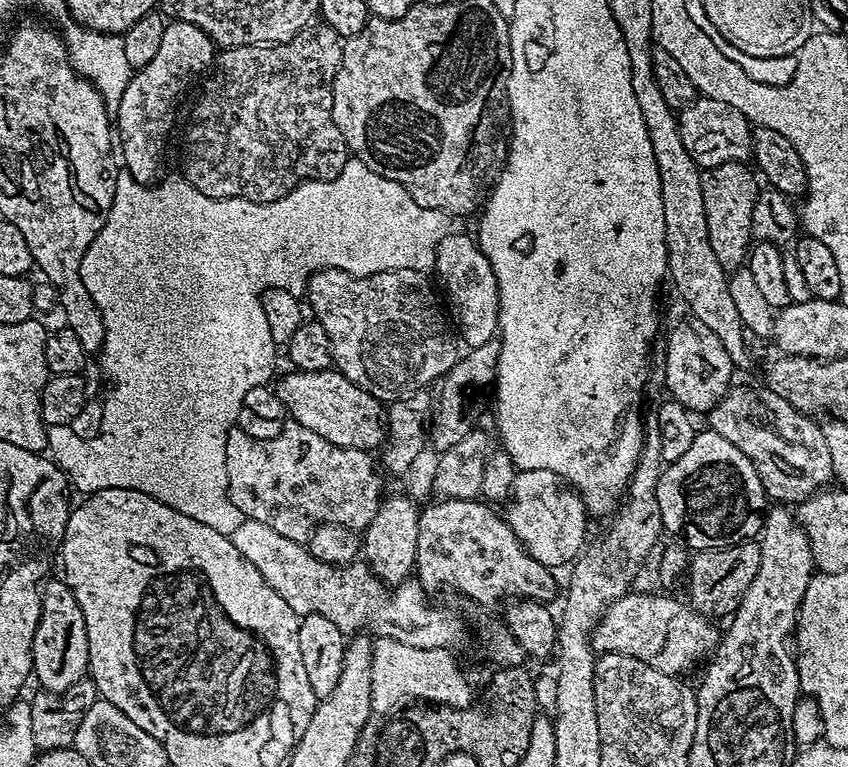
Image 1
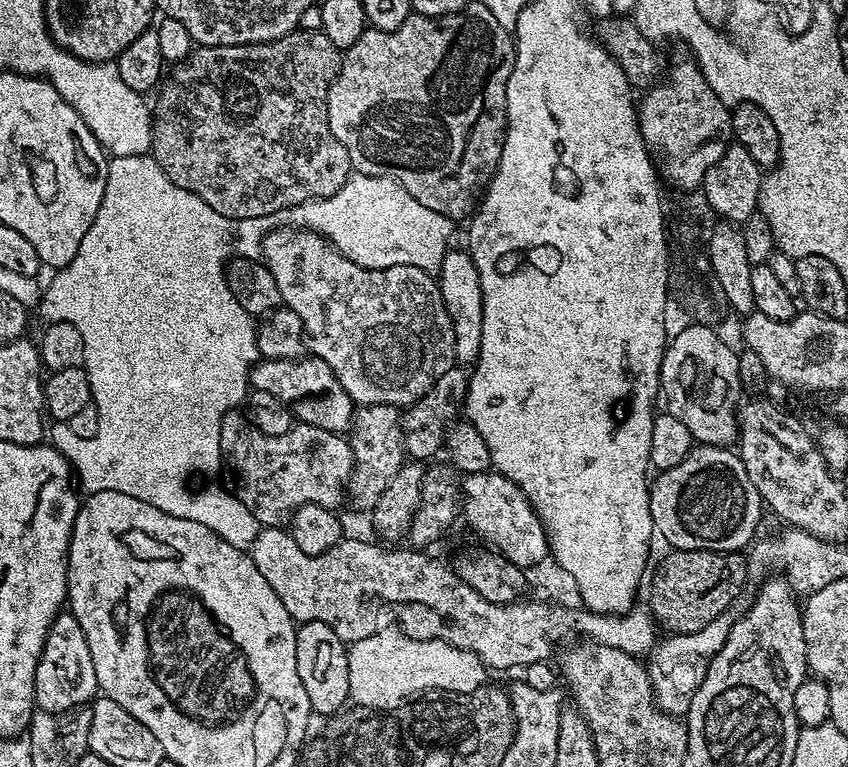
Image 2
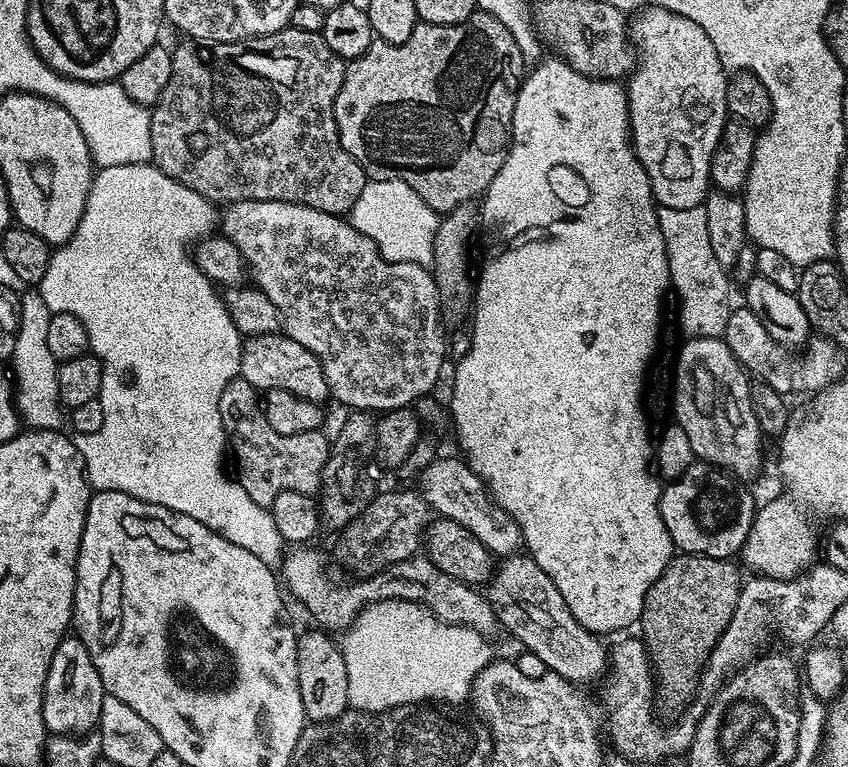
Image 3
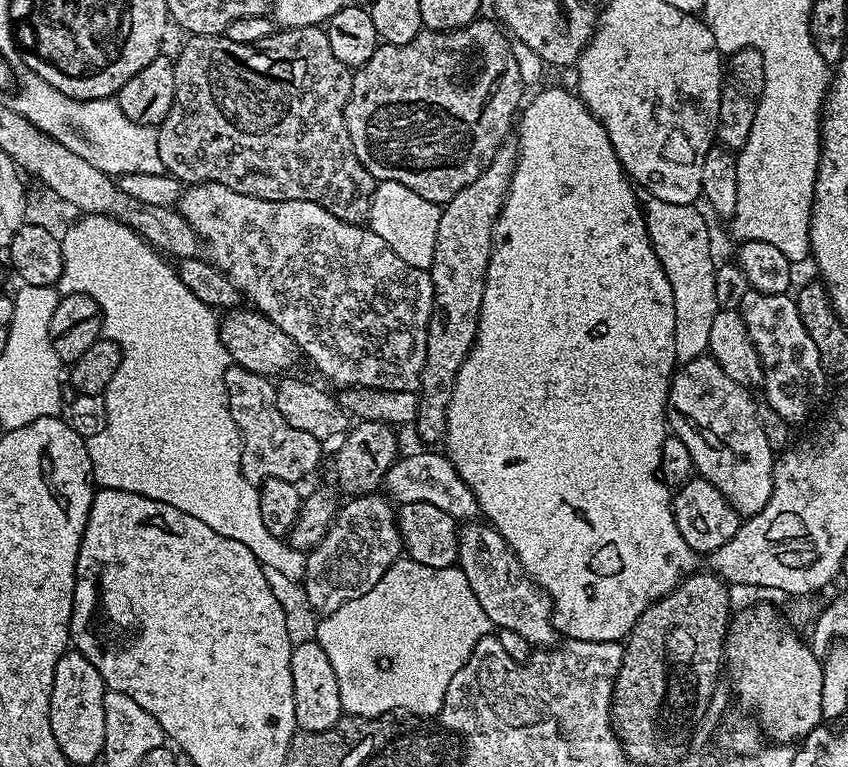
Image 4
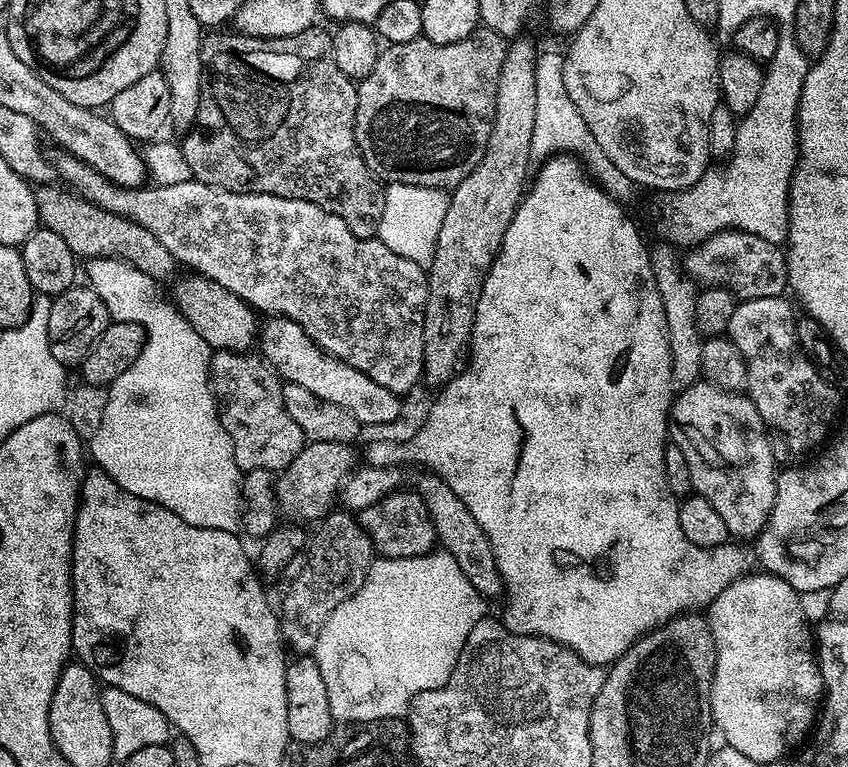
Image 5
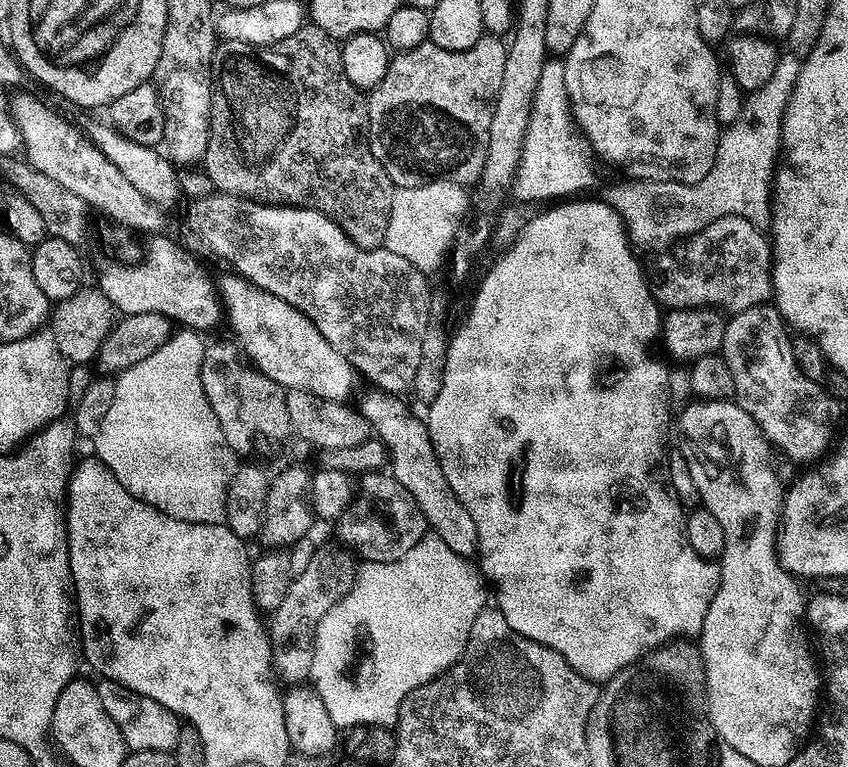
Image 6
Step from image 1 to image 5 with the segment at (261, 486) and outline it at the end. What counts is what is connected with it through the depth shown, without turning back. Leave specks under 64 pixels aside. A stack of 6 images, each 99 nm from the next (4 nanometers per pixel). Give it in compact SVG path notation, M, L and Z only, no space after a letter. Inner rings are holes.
M213 351L210 379L220 419L230 434L241 473L266 470L279 474L298 458L306 437L284 405L284 384L275 368L259 355Z

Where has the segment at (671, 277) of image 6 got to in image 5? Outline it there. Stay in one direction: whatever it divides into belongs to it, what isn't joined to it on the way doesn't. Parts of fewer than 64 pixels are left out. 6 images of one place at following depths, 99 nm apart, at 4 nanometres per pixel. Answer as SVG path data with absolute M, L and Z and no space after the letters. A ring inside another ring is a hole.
M715 232L710 238L700 241L691 249L686 260L686 272L697 285L709 288L729 288L737 301L754 298L770 298L784 296L788 288L788 257L785 249L774 242L766 242L766 238L758 238L758 234L749 232Z

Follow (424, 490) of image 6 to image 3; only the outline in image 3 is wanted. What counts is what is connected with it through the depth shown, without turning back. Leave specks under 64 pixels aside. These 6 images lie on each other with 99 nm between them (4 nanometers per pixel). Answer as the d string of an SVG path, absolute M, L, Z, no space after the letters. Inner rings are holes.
M517 554L515 556L506 556L499 561L498 567L492 573L492 579L486 588L486 595L493 608L496 610L496 618L501 629L505 628L522 647L528 652L533 652L538 659L545 665L543 666L549 672L556 672L562 678L566 678L572 684L583 686L591 680L599 681L605 675L606 669L610 664L610 652L597 633L586 630L570 614L566 606L566 598L558 594L558 586L534 562L532 557L527 554Z

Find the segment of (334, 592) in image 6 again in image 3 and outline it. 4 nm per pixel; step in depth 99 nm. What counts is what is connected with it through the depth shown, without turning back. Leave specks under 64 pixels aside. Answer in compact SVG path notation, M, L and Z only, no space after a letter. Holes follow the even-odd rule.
M381 491L366 506L359 520L339 533L340 545L336 556L348 572L357 572L357 577L372 576L392 564L410 560L421 551L424 533L428 531L430 509L419 495L408 492Z

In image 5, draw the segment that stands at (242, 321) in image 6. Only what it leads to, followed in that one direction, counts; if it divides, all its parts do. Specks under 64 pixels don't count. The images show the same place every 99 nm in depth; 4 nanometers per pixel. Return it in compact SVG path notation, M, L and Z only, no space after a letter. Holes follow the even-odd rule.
M272 316L265 320L268 321L265 324L263 321L258 332L259 351L287 383L303 386L310 394L350 410L362 426L390 424L399 418L403 400L399 393L387 390L337 356L328 355L298 326L298 322L287 320L284 316Z

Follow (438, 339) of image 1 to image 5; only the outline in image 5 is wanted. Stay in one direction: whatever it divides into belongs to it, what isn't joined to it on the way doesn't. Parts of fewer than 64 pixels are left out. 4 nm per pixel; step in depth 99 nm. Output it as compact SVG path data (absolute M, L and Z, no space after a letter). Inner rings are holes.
M64 154L61 157L61 160L58 160L59 171L62 176L69 180L69 182L67 181L69 185L77 186L72 185L79 192L79 195L99 205L100 208L115 213L116 216L125 216L129 220L146 226L146 230L150 230L150 234L154 234L154 238L158 238L158 242L162 242L162 246L166 246L166 250L170 250L170 254L174 254L176 261L183 267L185 264L186 267L192 268L188 270L193 273L218 282L218 286L226 286L226 290L230 290L239 300L245 300L247 304L252 305L257 313L268 312L264 314L284 316L287 320L298 322L298 326L313 339L313 342L321 350L327 352L330 356L337 356L342 362L348 363L356 370L369 375L374 382L378 382L387 390L406 394L415 384L421 383L424 375L424 307L428 297L428 273L421 265L410 262L410 258L402 258L402 254L394 254L394 250L387 248L378 238L371 240L358 238L350 230L350 226L346 226L346 222L342 222L342 218L338 218L333 212L328 212L325 208L318 207L317 204L311 204L309 200L295 200L294 198L271 196L261 192L233 192L230 188L221 188L219 184L206 184L203 180L195 178L186 182L174 182L174 186L162 184L151 186L152 188L148 188L149 186L119 188L111 180L101 176L99 172L95 172L89 164L77 160L75 156Z

